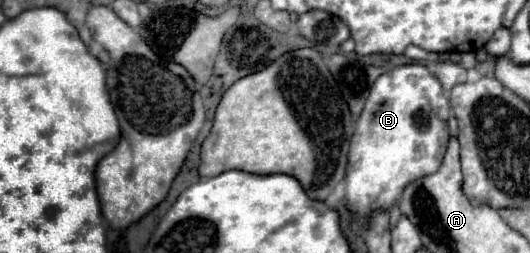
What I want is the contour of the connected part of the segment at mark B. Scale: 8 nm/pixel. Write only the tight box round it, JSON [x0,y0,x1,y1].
[346,63,450,215]

